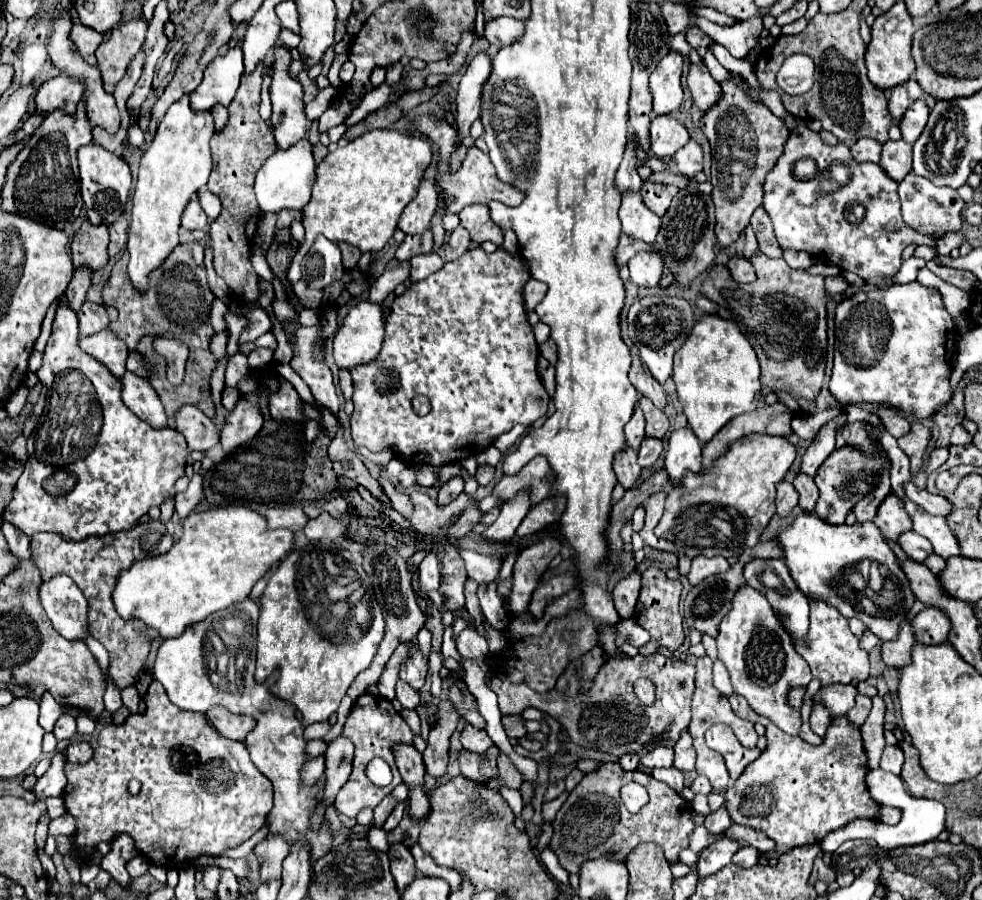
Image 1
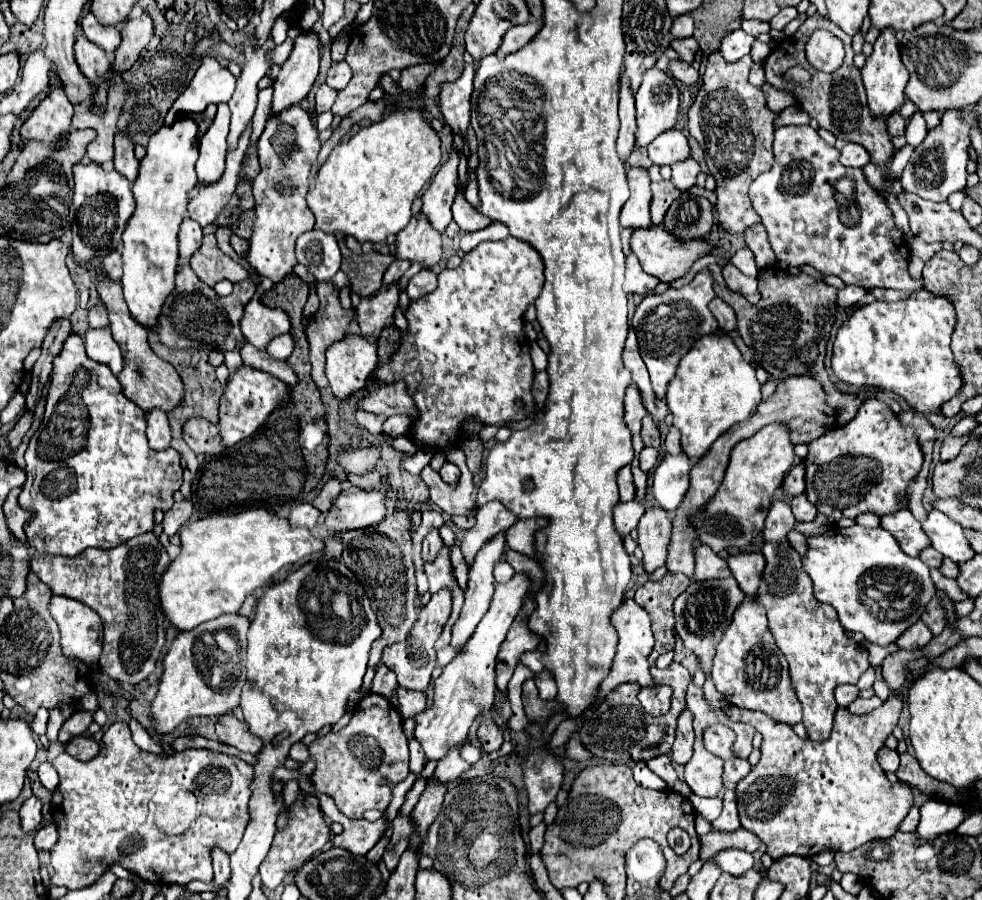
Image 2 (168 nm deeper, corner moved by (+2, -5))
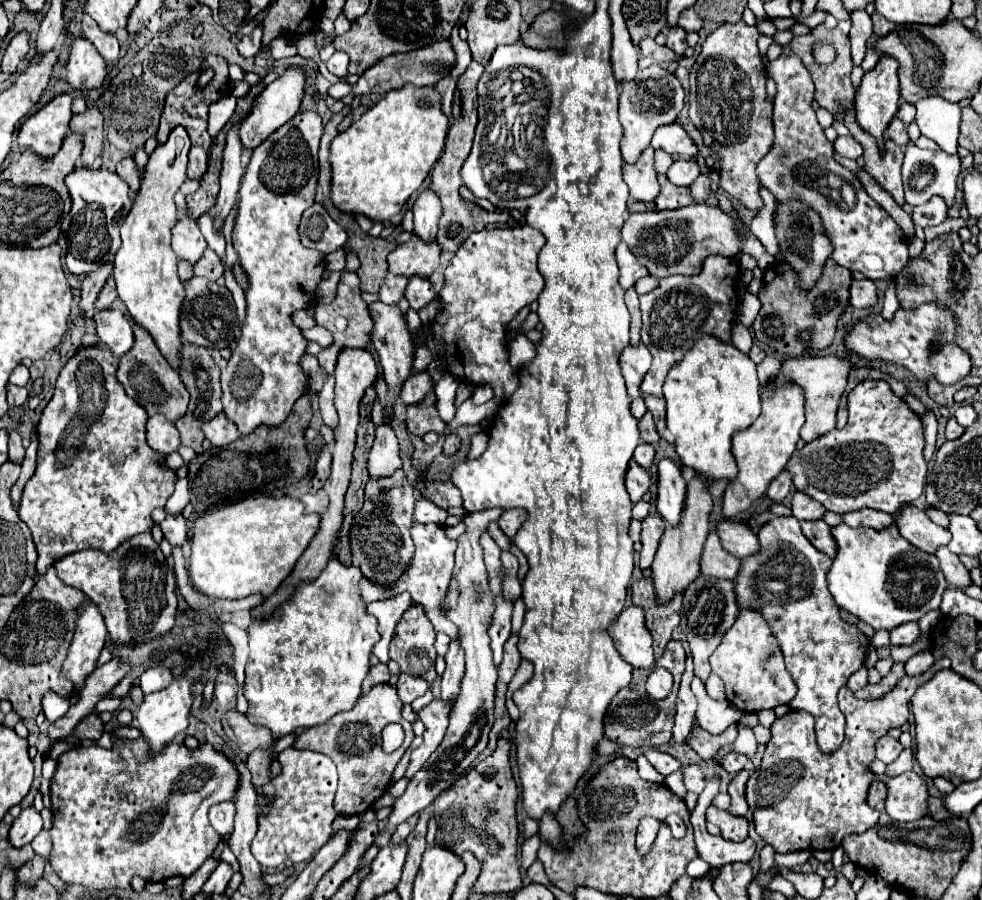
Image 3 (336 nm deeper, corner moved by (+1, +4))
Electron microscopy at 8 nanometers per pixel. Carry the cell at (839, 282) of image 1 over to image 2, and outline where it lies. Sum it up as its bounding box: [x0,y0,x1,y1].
[836,286,866,306]

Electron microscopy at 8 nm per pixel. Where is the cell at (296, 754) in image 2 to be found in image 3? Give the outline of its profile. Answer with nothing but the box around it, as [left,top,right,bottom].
[251,747,337,869]

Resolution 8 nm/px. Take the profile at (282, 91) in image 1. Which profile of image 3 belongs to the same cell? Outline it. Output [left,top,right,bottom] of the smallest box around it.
[221,111,325,435]

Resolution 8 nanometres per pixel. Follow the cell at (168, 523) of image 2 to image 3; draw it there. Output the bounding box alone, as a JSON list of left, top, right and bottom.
[159,515,187,547]

